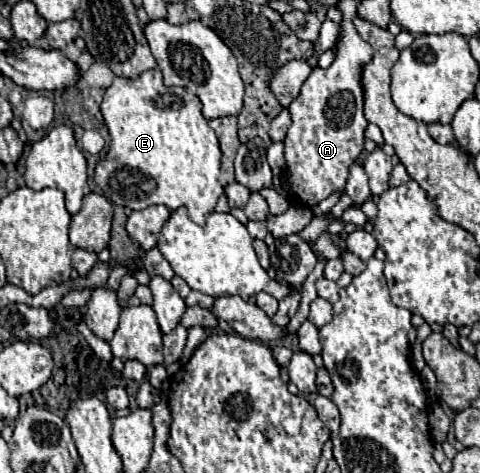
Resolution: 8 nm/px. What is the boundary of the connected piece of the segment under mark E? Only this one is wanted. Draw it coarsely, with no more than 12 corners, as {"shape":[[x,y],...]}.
{"shape":[[159,69],[115,77],[95,183],[129,209],[223,193],[197,95]]}

